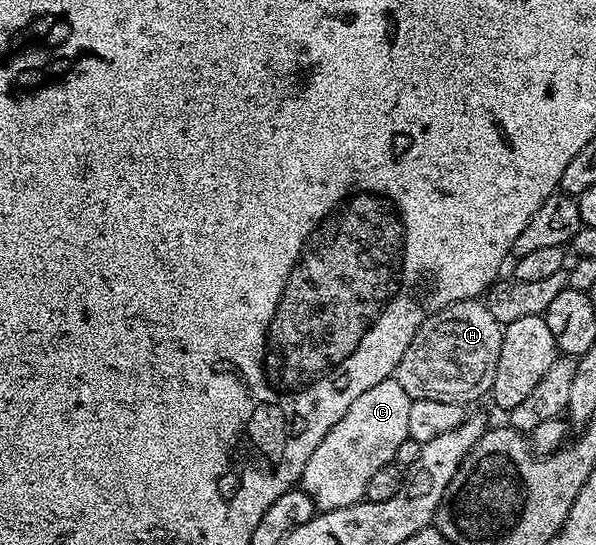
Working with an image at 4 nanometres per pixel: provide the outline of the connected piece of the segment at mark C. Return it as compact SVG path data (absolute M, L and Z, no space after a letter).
M394 376L387 377L377 387L369 387L357 399L353 399L353 407L317 443L317 451L309 455L309 463L305 463L305 469L301 478L301 488L313 499L316 510L340 509L356 505L365 498L365 487L369 487L369 478L378 469L392 464L397 455L397 446L405 443L409 431L409 407L413 398L401 387L401 383L395 381Z

